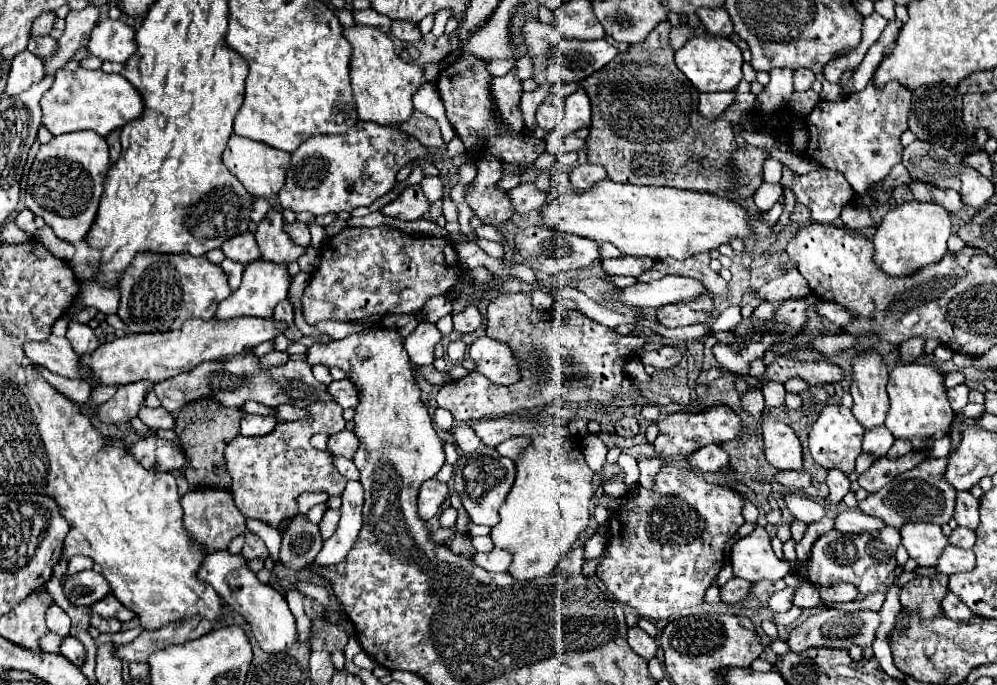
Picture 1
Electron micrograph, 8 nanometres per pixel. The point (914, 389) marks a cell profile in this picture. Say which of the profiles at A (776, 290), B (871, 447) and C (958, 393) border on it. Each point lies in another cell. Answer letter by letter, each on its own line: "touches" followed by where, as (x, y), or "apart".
A: apart
B: touches (890, 431)
C: touches (950, 404)

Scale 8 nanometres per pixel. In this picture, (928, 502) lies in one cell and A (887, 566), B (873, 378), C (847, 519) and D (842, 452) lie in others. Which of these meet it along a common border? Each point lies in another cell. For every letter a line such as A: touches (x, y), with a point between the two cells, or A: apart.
A: touches (893, 527)
B: apart
C: touches (873, 516)
D: apart

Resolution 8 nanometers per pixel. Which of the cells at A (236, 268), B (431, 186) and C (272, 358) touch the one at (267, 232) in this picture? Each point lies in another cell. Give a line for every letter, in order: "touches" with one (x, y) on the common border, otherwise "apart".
A: apart
B: apart
C: apart

